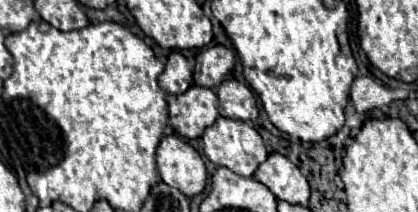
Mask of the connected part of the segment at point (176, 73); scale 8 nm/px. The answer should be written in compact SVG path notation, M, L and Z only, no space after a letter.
M172 51L168 56L164 72L158 76L158 84L168 94L182 94L193 84L195 60L182 56L180 51Z

